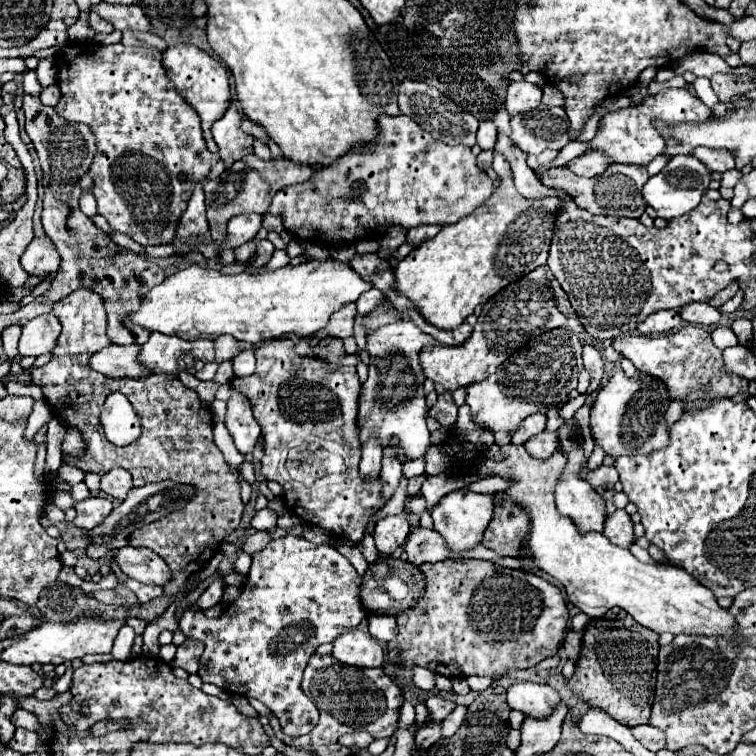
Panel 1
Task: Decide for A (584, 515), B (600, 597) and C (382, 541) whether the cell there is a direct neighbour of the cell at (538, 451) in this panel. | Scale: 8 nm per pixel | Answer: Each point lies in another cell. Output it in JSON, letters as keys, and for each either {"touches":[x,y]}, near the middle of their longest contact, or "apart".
{"A":{"touches":[558,437]},"B":{"touches":[535,457]},"C":"apart"}

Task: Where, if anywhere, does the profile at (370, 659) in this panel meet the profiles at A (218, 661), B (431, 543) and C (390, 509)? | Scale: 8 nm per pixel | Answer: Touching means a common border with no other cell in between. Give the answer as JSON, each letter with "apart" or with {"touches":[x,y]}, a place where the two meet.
{"A":{"touches":[343,633]},"B":"apart","C":"apart"}

